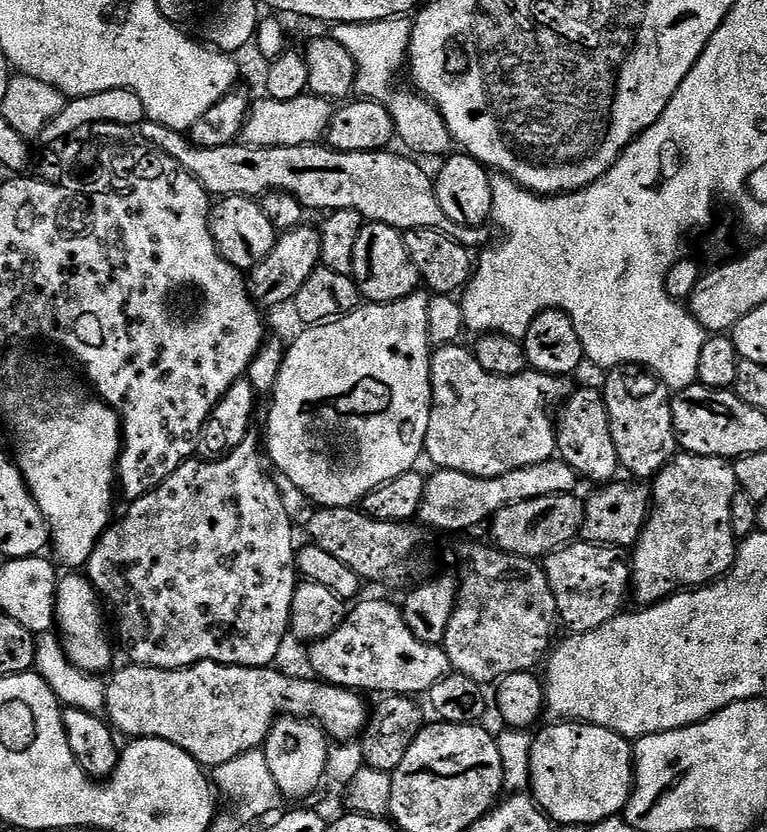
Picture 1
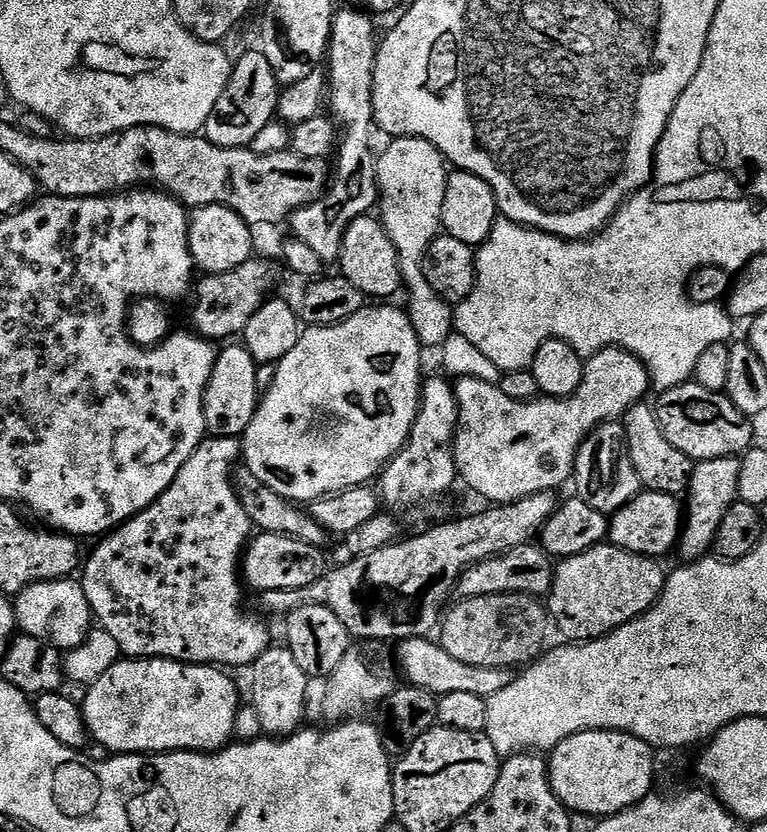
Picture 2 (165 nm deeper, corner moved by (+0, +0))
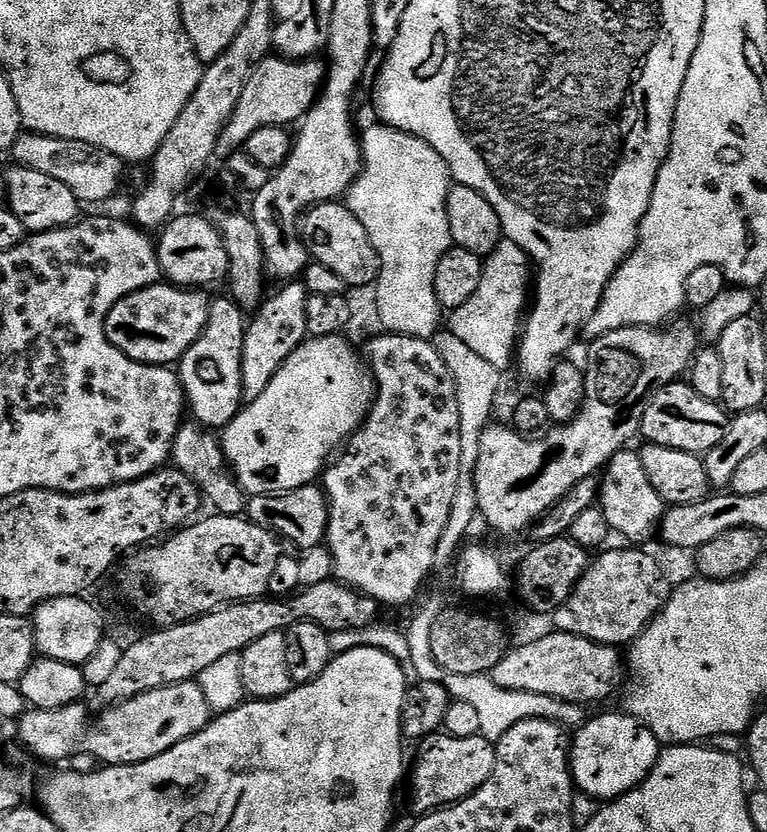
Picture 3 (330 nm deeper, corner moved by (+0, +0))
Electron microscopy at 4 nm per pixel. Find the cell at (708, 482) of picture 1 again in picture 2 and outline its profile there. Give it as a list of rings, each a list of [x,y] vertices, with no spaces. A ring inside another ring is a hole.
[[[723,456],[713,460],[699,461],[693,467],[692,481],[688,483],[686,497],[686,515],[682,520],[680,529],[680,552],[681,561],[691,562],[707,557],[713,551],[718,526],[722,526],[722,518],[726,518],[726,510],[736,503],[738,497],[738,470],[740,461],[734,456]]]

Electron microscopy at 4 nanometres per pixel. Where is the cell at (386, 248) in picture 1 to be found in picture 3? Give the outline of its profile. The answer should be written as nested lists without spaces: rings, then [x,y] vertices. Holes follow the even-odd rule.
[[[344,202],[318,204],[309,208],[302,217],[302,235],[304,245],[308,248],[309,257],[315,263],[326,266],[338,278],[342,278],[345,285],[364,288],[375,285],[376,277],[380,274],[380,259],[374,250],[374,242],[370,234],[366,234],[366,226],[358,222]]]

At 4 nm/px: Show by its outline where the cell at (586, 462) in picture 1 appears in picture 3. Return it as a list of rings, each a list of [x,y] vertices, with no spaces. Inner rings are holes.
[[[639,451],[619,452],[606,465],[603,476],[604,484],[602,480],[602,485],[598,490],[598,507],[602,510],[602,514],[606,514],[606,522],[610,522],[613,533],[617,537],[625,536],[628,539],[625,541],[636,546],[651,541],[661,527],[666,505],[658,494],[658,490],[654,490],[654,486],[650,486],[650,478],[646,478],[646,466],[642,466]],[[655,532],[656,535],[654,535]]]

